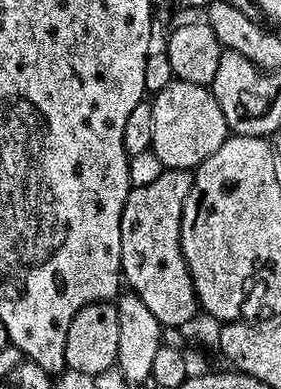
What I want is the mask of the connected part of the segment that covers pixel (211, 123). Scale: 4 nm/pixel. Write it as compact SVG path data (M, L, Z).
M174 79L163 91L152 97L155 114L155 138L151 151L166 168L197 169L203 161L211 158L230 135L223 110L215 102L212 91L206 85L192 84Z

